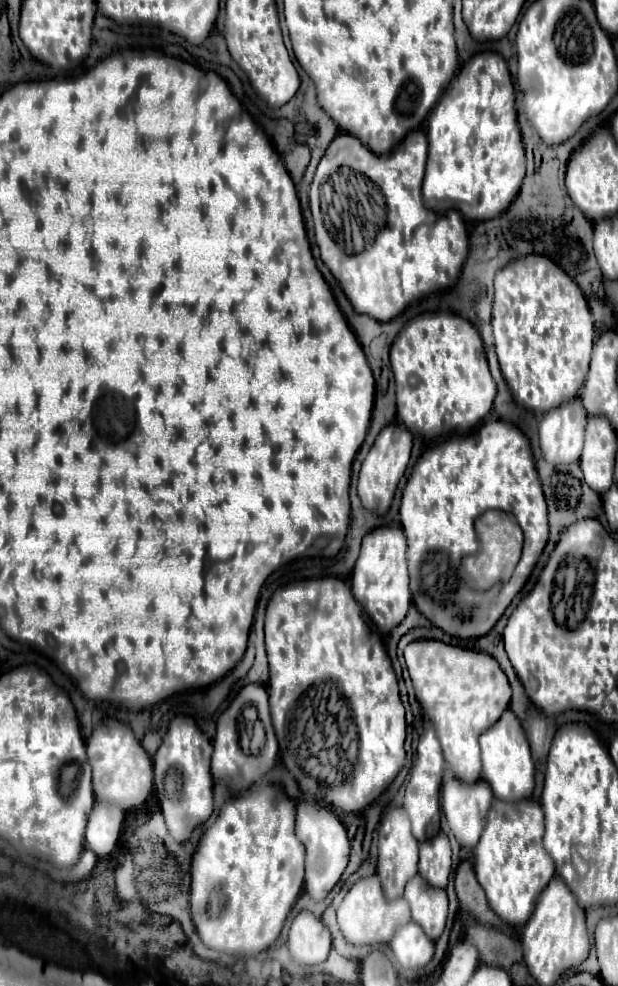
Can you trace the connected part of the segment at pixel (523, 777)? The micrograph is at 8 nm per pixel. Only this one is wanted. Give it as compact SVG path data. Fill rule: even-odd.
M507 709L503 713L503 717L495 725L491 725L491 729L481 733L479 743L481 743L481 759L483 759L481 777L491 785L493 795L503 801L519 801L519 799L529 797L535 787L535 781L533 781L535 765L531 759L525 731L523 731L517 715L511 709Z

